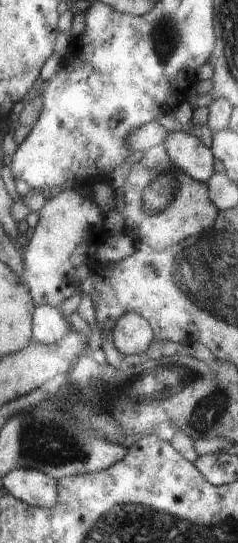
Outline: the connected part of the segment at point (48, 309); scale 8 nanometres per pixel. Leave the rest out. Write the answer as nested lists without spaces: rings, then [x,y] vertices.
[[[45,304],[36,309],[36,339],[53,346],[74,331],[60,308]]]

